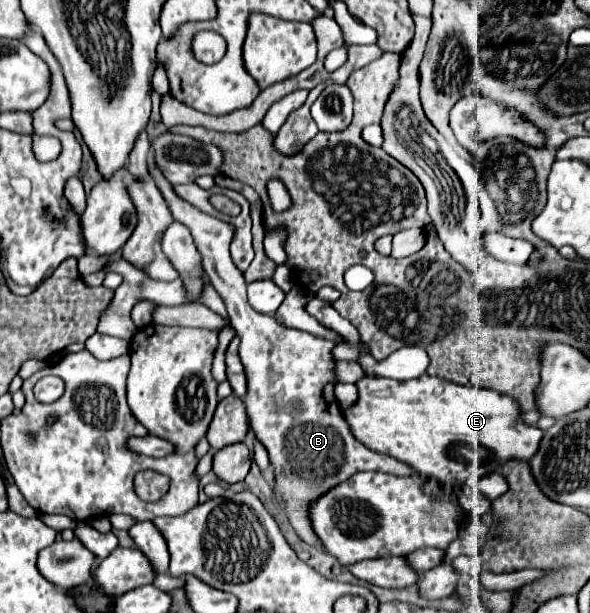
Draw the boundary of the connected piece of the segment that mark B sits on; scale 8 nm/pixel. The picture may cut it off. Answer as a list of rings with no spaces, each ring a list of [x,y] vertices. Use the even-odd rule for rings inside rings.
[[[149,152],[149,176],[161,190],[173,218],[191,230],[193,242],[201,254],[203,270],[211,278],[213,288],[225,300],[229,322],[237,330],[237,336],[241,336],[239,356],[247,374],[247,396],[243,402],[255,436],[269,452],[275,476],[273,490],[283,500],[285,514],[297,536],[313,548],[323,550],[309,524],[309,504],[313,504],[317,496],[323,496],[329,488],[335,488],[363,470],[379,470],[395,476],[415,476],[417,470],[393,460],[393,456],[381,456],[379,452],[357,444],[357,438],[349,432],[349,424],[345,424],[343,410],[335,398],[335,386],[339,384],[333,358],[335,342],[309,332],[285,328],[275,316],[265,316],[249,308],[243,272],[231,264],[229,256],[233,226],[207,216],[181,200],[165,176],[157,172],[153,152]]]

